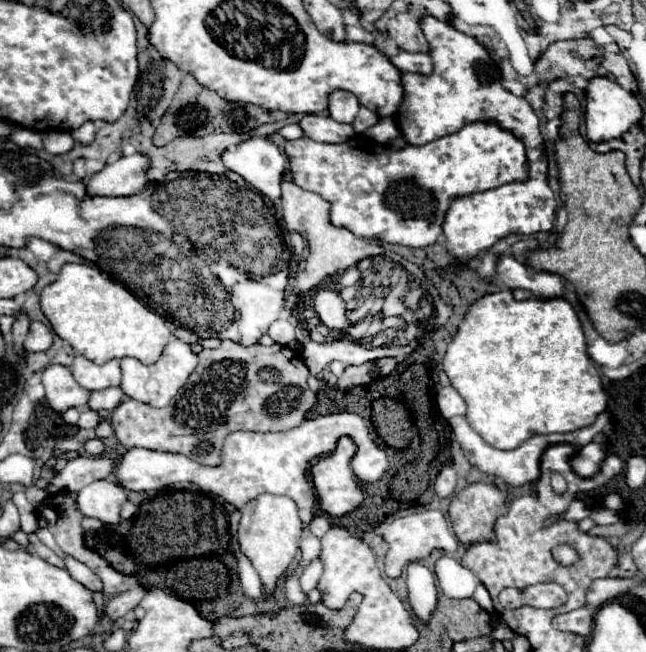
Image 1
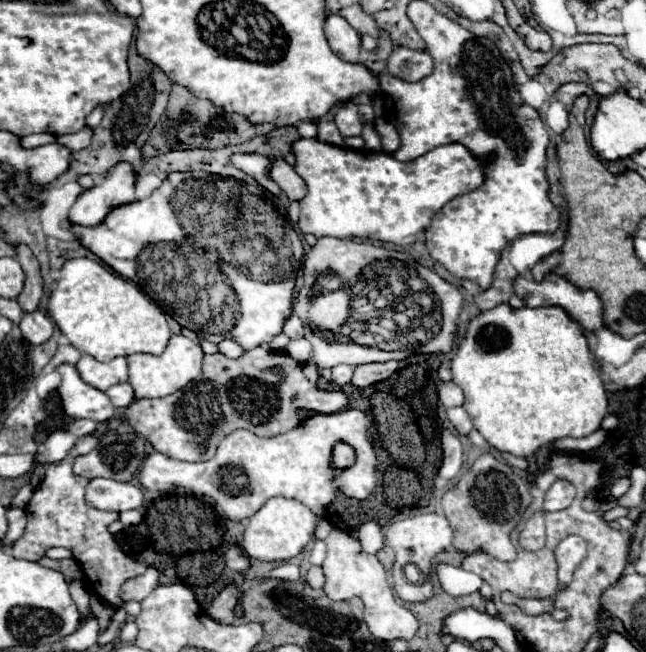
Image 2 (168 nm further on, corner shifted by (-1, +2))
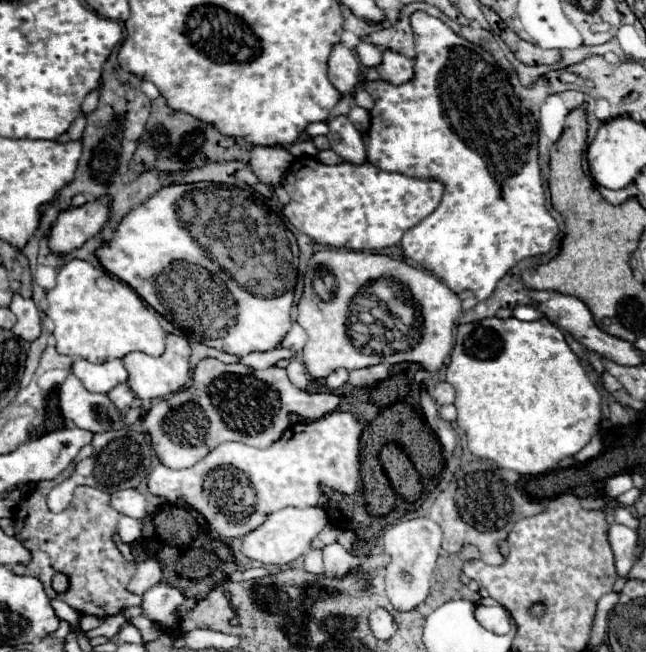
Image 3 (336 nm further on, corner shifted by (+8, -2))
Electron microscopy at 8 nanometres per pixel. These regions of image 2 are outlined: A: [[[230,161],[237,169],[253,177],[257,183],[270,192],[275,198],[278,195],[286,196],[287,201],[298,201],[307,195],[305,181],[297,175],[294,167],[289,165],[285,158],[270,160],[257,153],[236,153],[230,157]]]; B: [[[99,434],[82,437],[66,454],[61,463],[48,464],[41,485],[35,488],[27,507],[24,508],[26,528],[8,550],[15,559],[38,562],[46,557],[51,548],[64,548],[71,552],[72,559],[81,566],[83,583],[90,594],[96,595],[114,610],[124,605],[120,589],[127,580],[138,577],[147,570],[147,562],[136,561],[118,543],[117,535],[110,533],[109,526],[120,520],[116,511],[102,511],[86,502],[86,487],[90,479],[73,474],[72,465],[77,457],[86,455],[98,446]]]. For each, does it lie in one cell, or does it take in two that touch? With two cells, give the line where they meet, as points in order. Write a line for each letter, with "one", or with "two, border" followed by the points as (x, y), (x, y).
A: two, border (271, 160), (268, 167), (268, 175), (281, 189), (283, 194)
B: one

